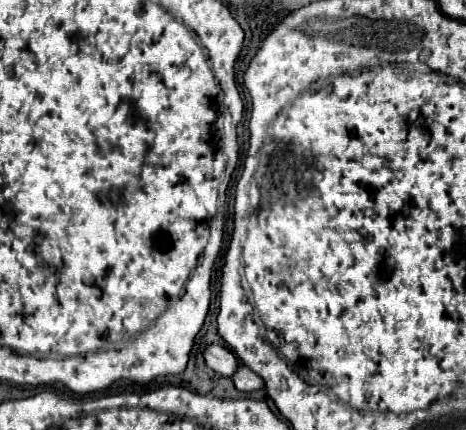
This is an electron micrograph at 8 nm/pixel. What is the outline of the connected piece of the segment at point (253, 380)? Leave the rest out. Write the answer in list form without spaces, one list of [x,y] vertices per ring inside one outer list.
[[[239,366],[235,370],[235,374],[231,376],[231,380],[233,380],[235,388],[241,392],[253,392],[253,390],[263,388],[263,380],[253,370],[249,370],[247,366]]]

